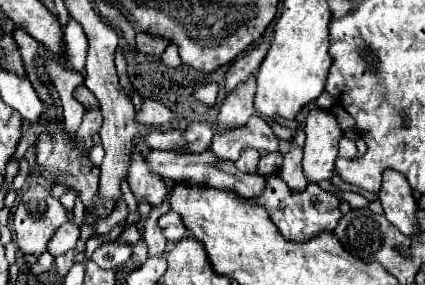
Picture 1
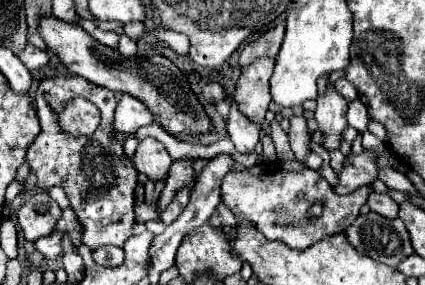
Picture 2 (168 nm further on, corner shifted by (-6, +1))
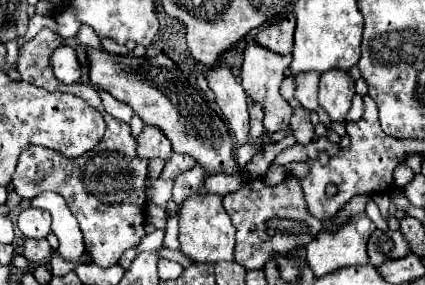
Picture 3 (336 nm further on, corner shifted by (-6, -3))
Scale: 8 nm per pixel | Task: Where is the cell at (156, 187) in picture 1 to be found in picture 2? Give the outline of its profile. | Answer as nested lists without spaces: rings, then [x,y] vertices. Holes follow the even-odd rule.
[[[144,139],[140,141],[132,161],[136,163],[136,169],[140,173],[146,173],[148,179],[158,181],[168,175],[168,167],[172,165],[172,157],[164,149],[164,145],[156,139]]]

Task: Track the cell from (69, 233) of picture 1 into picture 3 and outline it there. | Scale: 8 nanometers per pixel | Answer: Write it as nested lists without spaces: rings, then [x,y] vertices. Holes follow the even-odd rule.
[[[26,239],[24,241],[24,257],[30,261],[30,263],[46,263],[46,261],[50,261],[50,257],[52,257],[52,247],[50,247],[50,243],[46,241],[46,239],[42,239],[42,241],[30,241],[30,239]]]

